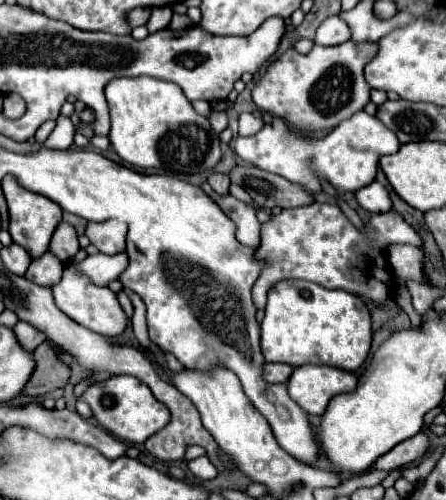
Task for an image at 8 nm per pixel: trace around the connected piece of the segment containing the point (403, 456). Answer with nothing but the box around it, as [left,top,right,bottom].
[375,433,429,471]

